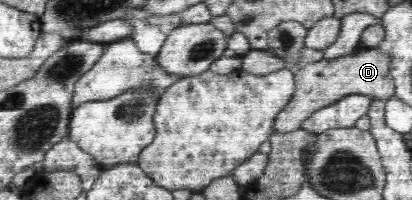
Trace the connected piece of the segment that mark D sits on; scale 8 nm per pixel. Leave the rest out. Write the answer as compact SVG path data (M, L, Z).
M363 47L356 54L333 61L322 59L310 63L295 75L295 92L288 105L274 121L274 130L279 133L290 133L301 129L302 121L306 121L312 113L323 107L332 105L344 96L362 94L380 100L388 100L394 96L394 80L390 73L392 58L382 54L377 48Z

